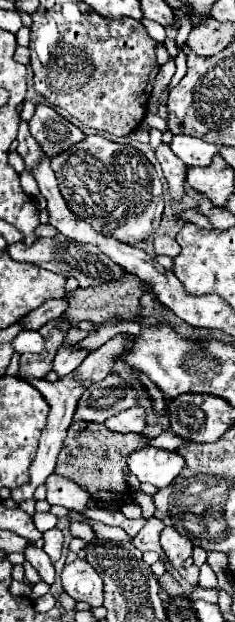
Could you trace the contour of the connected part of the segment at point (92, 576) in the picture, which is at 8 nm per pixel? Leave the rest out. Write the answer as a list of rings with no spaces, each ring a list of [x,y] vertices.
[[[86,560],[80,566],[80,586],[64,586],[64,590],[74,600],[84,600],[90,606],[102,606],[102,580],[98,572],[90,564],[86,564]]]

